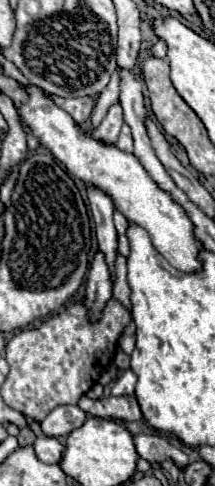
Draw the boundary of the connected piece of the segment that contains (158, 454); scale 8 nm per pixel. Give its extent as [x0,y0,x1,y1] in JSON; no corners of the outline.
[136,435,188,469]

